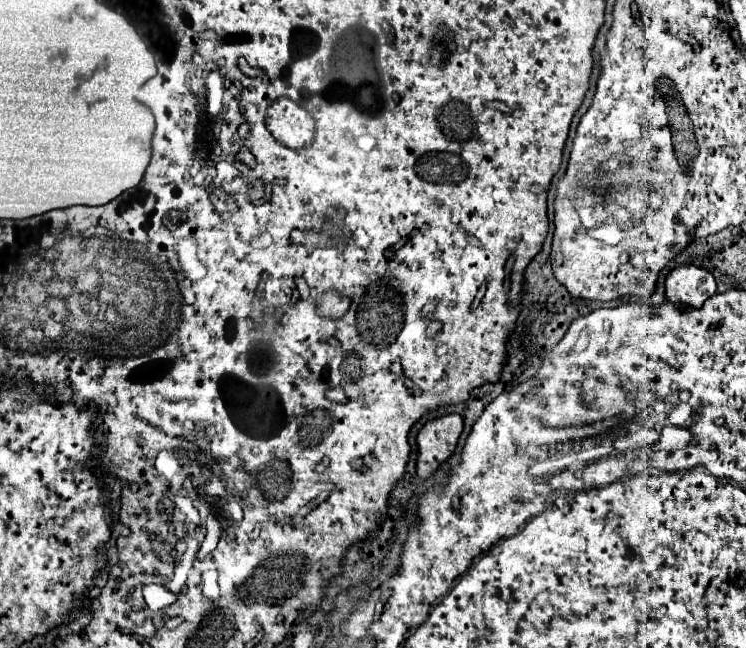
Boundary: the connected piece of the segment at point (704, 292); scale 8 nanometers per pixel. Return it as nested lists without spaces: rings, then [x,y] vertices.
[[[679,265],[665,279],[665,295],[673,303],[701,307],[709,297],[715,295],[717,283],[713,275],[697,265]]]

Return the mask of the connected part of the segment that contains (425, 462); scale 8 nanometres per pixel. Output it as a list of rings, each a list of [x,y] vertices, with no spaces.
[[[449,413],[423,425],[417,435],[417,475],[421,479],[431,477],[431,473],[451,457],[461,431],[463,417],[459,413]]]

